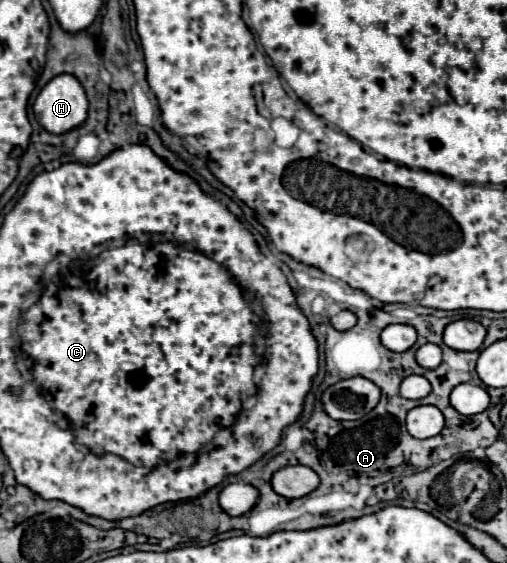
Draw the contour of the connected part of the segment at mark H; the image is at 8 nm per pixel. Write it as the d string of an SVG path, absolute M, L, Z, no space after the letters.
M58 74L40 90L32 108L48 132L64 134L86 120L88 100L76 76Z

